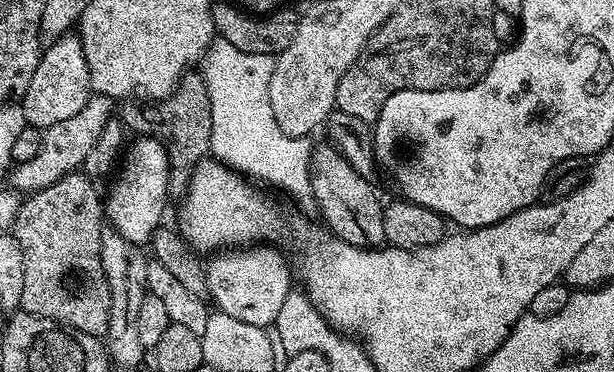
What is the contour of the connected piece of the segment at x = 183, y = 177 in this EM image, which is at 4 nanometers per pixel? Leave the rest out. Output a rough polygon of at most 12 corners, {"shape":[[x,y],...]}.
{"shape":[[184,73],[173,94],[122,100],[130,134],[161,141],[169,193],[184,194],[210,156],[204,76]]}

